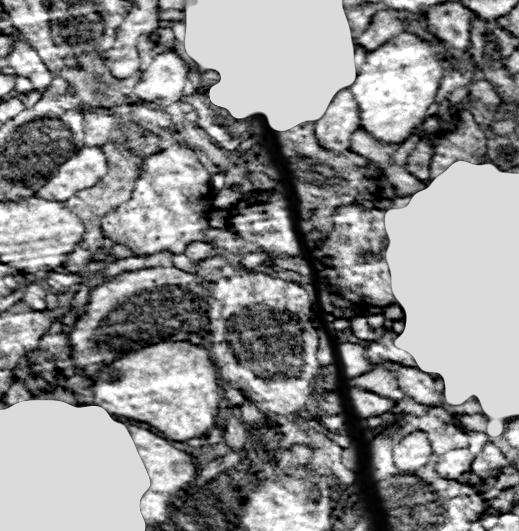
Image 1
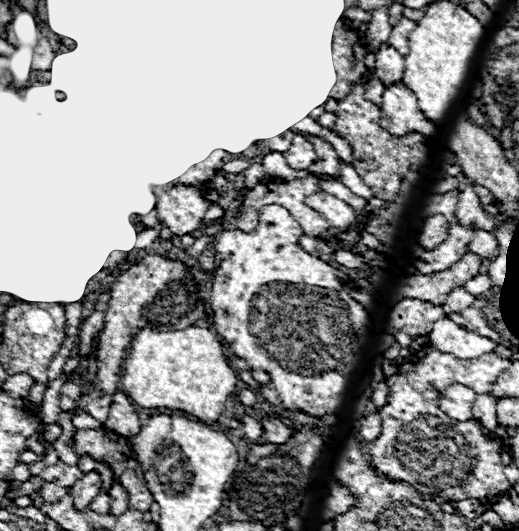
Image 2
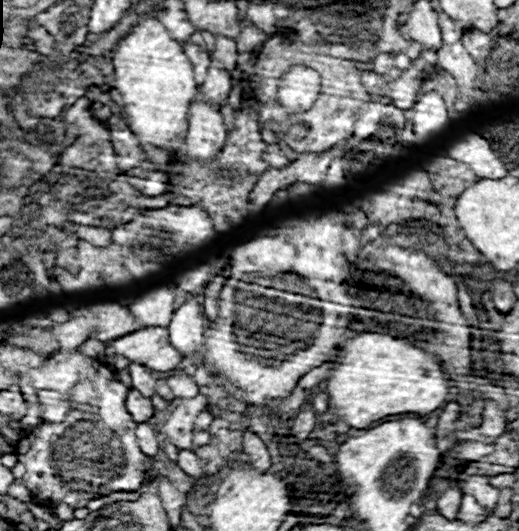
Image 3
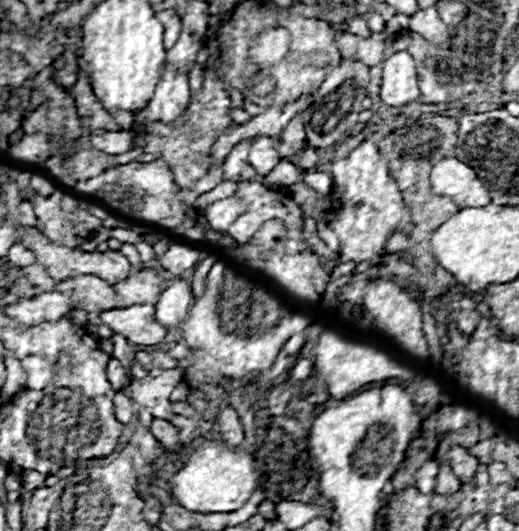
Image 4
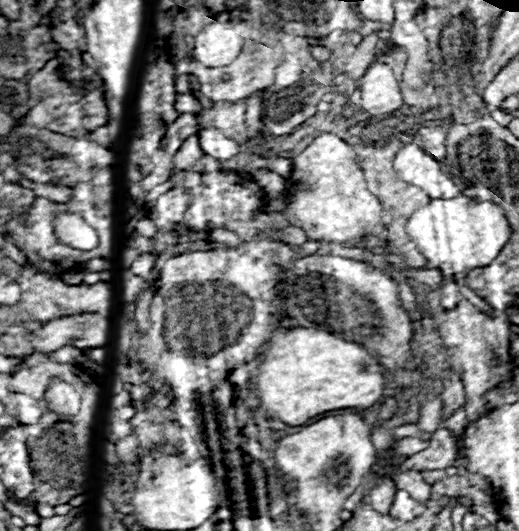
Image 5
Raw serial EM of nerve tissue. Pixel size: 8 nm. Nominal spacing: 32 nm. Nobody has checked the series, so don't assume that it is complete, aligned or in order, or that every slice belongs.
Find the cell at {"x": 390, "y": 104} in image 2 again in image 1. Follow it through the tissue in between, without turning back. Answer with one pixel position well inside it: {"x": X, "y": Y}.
{"x": 340, "y": 118}

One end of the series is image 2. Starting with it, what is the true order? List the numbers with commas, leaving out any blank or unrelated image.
2, 4, 3, 5, 1

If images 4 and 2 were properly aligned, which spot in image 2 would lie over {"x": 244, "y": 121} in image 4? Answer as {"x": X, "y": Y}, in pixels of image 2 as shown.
{"x": 323, "y": 122}

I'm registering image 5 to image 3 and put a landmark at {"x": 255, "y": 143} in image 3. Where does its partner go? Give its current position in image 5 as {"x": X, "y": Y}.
{"x": 168, "y": 94}

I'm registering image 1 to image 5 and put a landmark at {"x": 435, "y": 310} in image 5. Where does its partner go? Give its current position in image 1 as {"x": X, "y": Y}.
{"x": 50, "y": 313}

